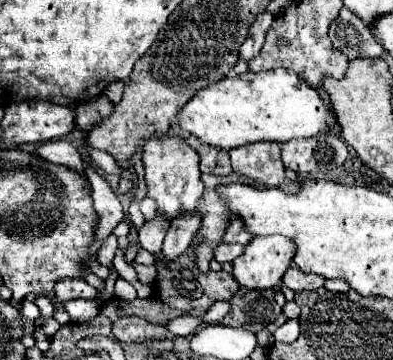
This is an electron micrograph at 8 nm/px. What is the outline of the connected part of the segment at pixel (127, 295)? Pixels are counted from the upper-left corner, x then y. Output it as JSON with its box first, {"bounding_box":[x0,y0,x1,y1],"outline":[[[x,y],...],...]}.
{"bounding_box":[115,279,137,301],"outline":[[[117,279],[117,283],[115,283],[115,297],[119,297],[119,299],[123,299],[123,301],[133,301],[135,297],[137,297],[136,290],[125,281],[125,279]]]}

